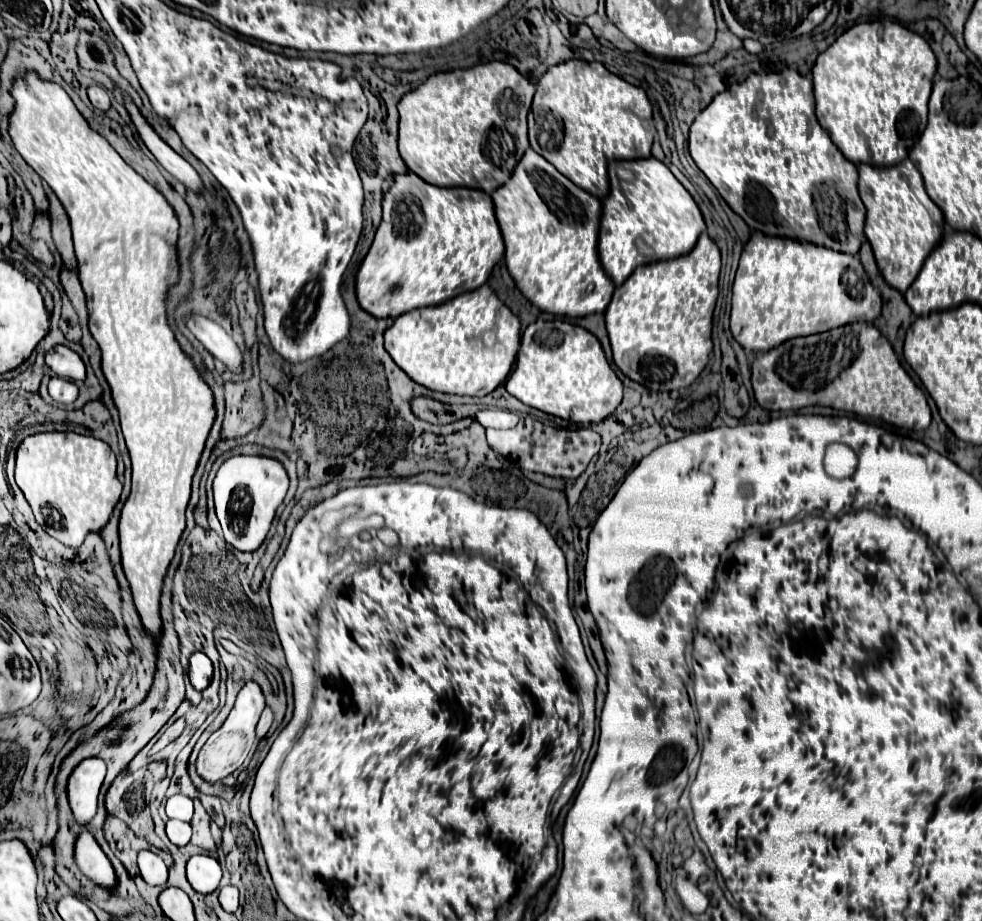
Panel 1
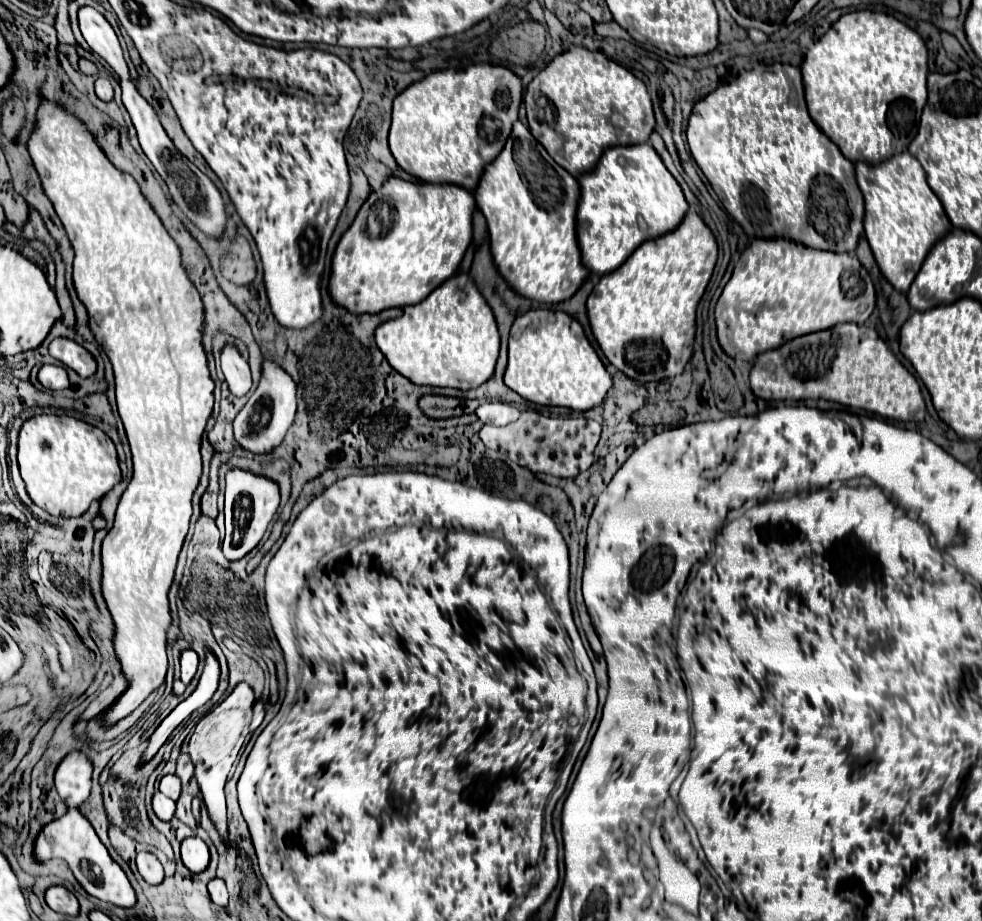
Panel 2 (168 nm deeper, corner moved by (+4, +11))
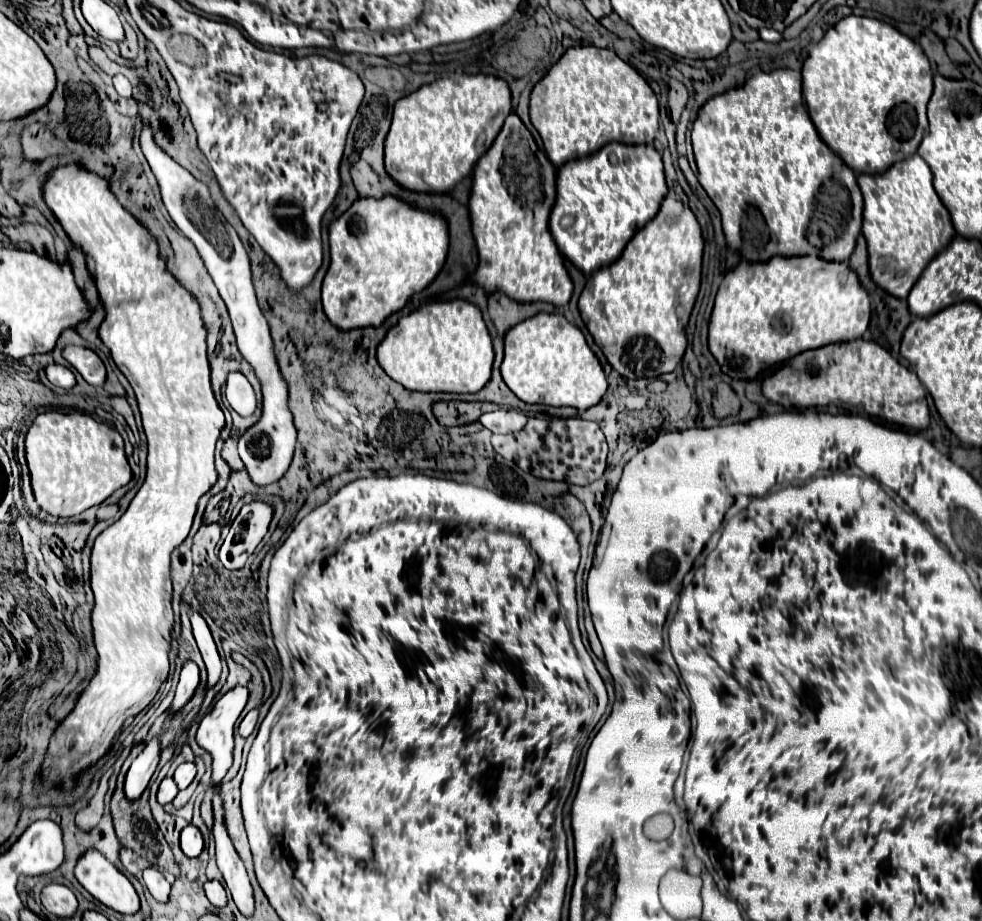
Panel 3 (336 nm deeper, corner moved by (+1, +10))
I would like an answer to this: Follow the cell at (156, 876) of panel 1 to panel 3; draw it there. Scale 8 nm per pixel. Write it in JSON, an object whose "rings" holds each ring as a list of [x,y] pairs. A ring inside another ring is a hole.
{"rings":[[[147,867],[147,869],[143,871],[143,881],[145,881],[149,893],[151,893],[157,901],[167,901],[171,885],[167,883],[167,879],[163,877],[161,871],[157,871],[157,869],[153,869],[153,867]]]}

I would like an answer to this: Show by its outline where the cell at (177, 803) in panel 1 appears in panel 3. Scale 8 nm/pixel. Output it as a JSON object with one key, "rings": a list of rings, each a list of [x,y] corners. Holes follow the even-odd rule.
{"rings":[[[181,763],[173,773],[173,781],[179,791],[187,789],[187,785],[193,781],[193,777],[195,777],[195,763]]]}

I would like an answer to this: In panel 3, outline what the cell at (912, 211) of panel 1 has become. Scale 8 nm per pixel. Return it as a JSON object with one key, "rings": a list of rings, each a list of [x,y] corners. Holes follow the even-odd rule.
{"rings":[[[919,155],[891,165],[885,173],[859,175],[857,181],[865,199],[863,235],[869,247],[871,275],[887,293],[907,299],[927,263],[955,237],[949,211],[933,189],[929,165]]]}

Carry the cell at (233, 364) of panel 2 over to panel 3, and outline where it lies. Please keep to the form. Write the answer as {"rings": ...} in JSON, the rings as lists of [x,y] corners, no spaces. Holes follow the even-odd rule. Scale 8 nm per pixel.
{"rings":[[[239,371],[229,373],[227,377],[227,389],[225,389],[229,405],[239,413],[239,415],[251,415],[257,409],[255,393],[247,377]]]}

